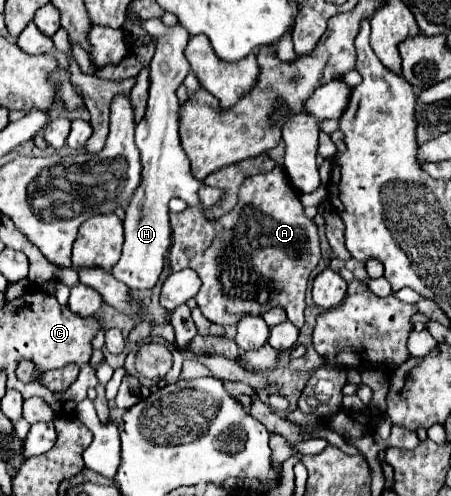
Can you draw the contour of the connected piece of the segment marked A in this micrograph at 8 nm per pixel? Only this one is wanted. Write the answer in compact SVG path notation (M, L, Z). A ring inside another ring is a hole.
M278 166L272 172L250 176L242 182L238 192L238 204L232 212L224 214L220 220L206 220L202 216L204 208L210 208L220 200L220 190L210 186L200 188L200 198L204 204L186 208L182 212L170 212L170 224L174 230L174 252L170 250L170 266L174 270L192 268L202 280L200 292L196 294L198 308L202 314L214 324L236 324L242 316L260 316L268 308L282 306L288 314L288 320L302 328L304 324L304 292L310 278L310 272L320 262L320 240L318 228L312 224L310 218L304 216L304 208L300 204L298 192L288 184L284 170Z

